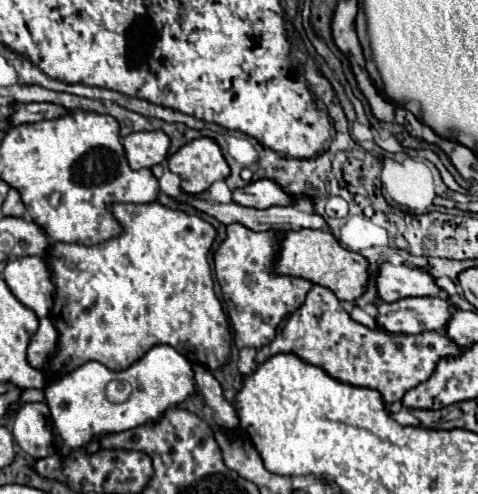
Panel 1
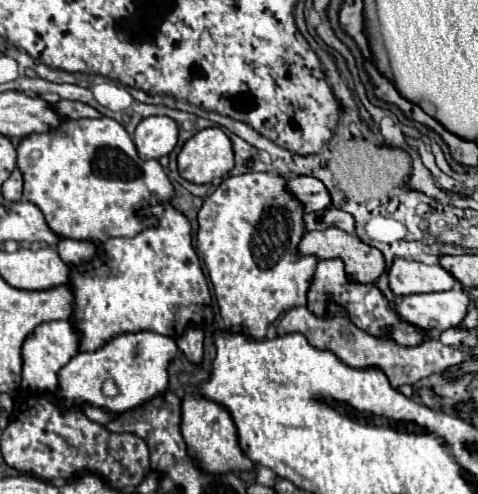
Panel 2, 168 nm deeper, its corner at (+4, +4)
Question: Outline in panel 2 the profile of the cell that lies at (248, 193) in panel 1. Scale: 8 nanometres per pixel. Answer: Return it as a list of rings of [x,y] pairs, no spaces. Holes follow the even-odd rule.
[[[294,177],[288,181],[288,189],[292,191],[292,195],[304,203],[306,213],[312,211],[324,211],[328,207],[332,207],[332,199],[328,189],[324,187],[322,181],[314,179],[314,177]]]

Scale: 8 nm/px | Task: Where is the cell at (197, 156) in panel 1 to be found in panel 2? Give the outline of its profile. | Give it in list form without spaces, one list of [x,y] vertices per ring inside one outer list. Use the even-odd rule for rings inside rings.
[[[208,127],[188,139],[178,155],[178,171],[184,179],[204,185],[222,179],[234,167],[232,141],[220,127]]]

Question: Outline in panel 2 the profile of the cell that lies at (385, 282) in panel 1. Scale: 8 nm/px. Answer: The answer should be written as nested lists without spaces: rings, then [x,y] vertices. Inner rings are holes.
[[[396,259],[390,267],[390,287],[396,295],[434,293],[460,287],[460,283],[440,265],[424,265],[418,261]]]

